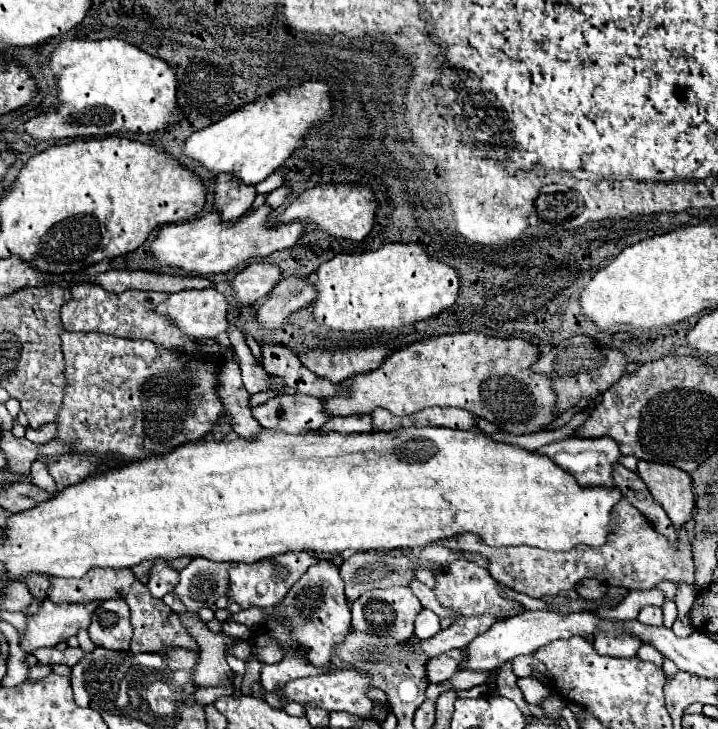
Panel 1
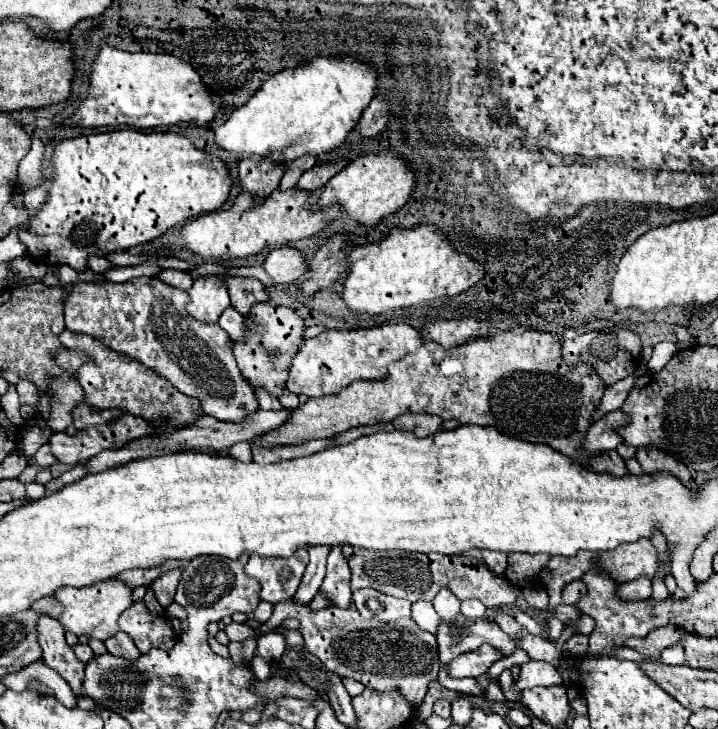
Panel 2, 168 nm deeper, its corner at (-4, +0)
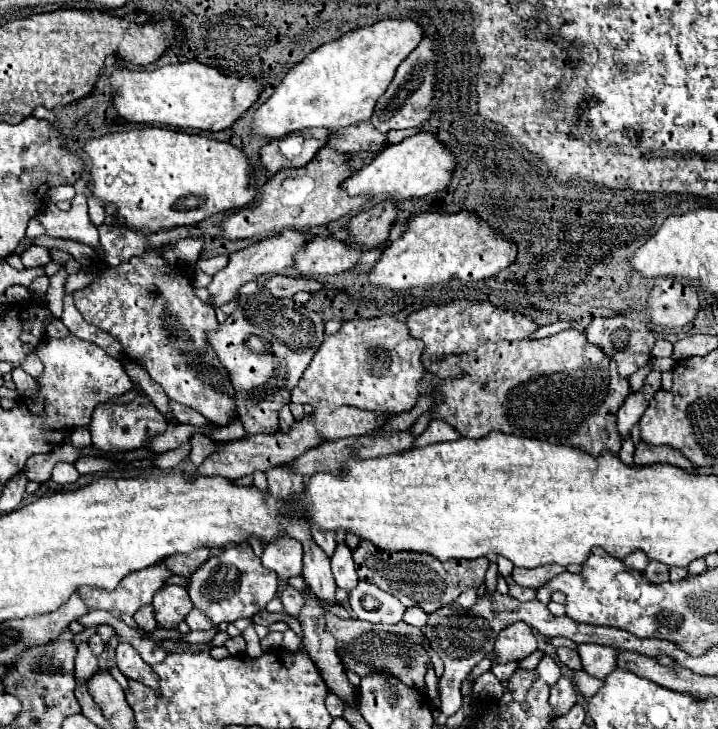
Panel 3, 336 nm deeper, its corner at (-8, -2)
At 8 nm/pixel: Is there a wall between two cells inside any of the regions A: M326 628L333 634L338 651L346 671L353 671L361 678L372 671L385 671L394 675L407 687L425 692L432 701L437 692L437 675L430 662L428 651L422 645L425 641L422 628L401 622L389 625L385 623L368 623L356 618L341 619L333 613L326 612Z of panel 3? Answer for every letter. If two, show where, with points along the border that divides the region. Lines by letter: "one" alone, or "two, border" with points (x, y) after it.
A: two, border (430, 662), (426, 665), (423, 678), (425, 691)

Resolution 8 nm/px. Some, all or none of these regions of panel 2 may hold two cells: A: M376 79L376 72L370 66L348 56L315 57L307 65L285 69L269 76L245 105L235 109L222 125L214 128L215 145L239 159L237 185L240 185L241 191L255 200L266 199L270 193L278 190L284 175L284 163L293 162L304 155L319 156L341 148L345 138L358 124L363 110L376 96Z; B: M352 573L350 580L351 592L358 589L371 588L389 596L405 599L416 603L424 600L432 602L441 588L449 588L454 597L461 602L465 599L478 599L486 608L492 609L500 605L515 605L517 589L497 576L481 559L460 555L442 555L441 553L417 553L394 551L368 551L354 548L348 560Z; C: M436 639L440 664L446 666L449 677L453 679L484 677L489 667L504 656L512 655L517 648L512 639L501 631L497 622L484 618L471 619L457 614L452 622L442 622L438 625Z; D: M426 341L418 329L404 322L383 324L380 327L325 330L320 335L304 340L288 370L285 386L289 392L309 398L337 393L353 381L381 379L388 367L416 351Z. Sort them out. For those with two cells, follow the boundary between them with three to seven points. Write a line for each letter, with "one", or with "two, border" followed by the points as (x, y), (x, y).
A: two, border (239, 160), (251, 155), (258, 155), (268, 157), (275, 162), (283, 164)
B: one
C: two, border (504, 655), (490, 643), (484, 643), (476, 649), (458, 654), (446, 666)
D: one

